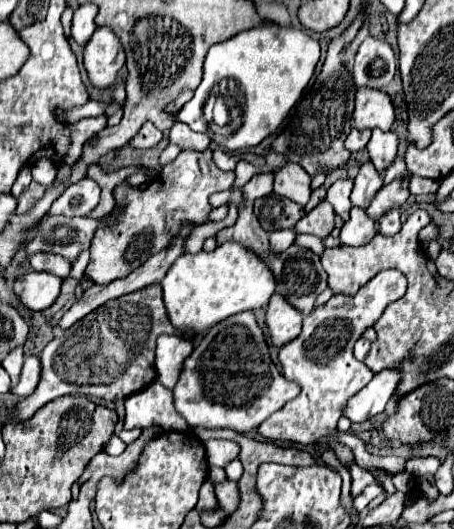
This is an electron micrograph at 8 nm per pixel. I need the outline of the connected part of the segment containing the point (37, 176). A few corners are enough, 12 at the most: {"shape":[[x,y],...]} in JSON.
{"shape":[[51,158],[33,164],[33,180],[51,186],[59,170]]}

